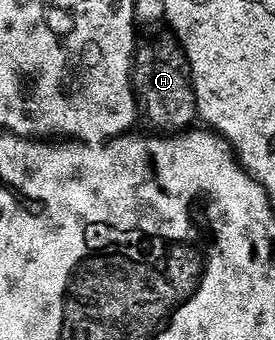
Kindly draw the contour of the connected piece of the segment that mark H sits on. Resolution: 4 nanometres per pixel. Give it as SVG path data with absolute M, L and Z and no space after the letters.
M167 37L160 47L141 46L132 69L132 89L136 92L139 110L148 118L156 133L183 133L197 122L196 94L192 88L192 69L184 49L175 38Z

